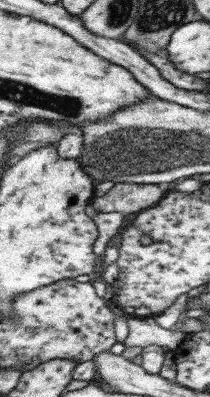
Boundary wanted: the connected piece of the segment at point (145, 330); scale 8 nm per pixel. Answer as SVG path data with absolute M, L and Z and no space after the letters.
M154 315L146 318L126 317L128 334L122 342L125 347L145 347L158 345L173 350L184 338L185 333L163 329L154 320Z

